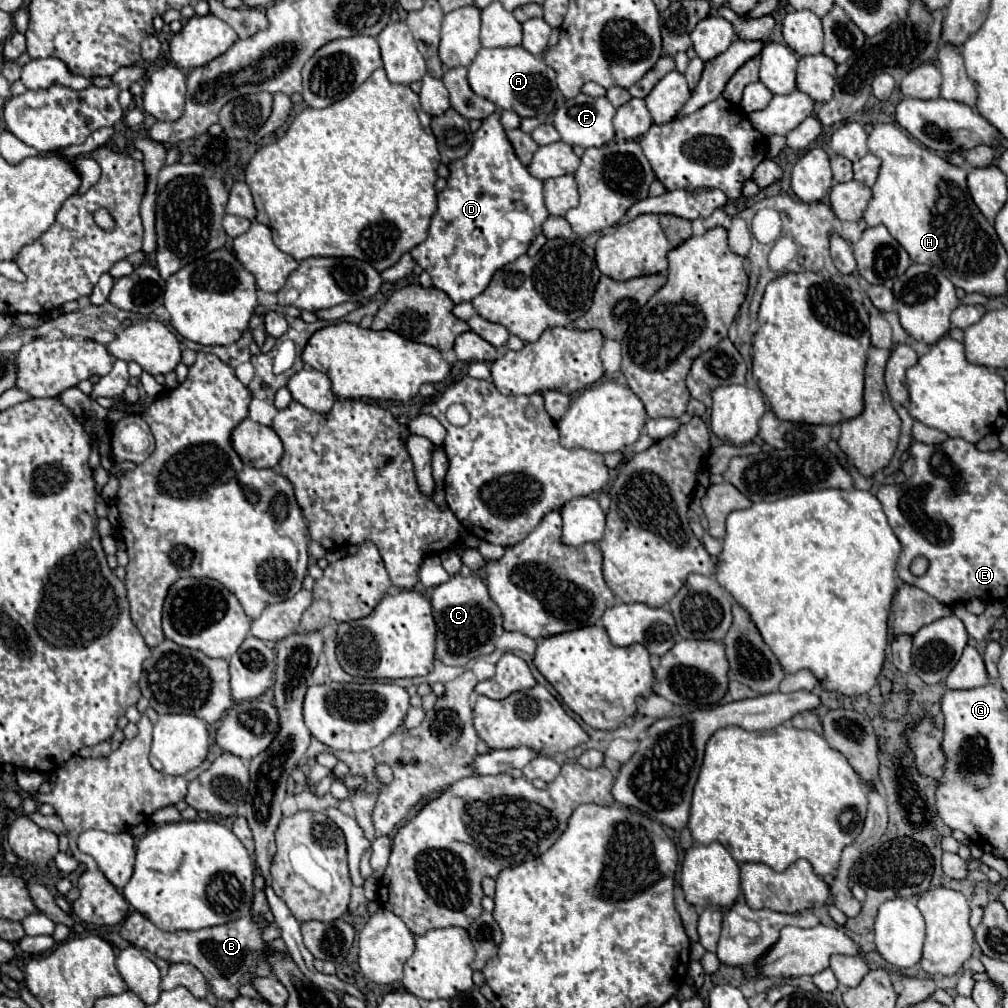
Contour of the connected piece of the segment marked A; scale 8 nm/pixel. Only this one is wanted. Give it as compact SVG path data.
M522 46L482 48L468 66L468 82L478 96L494 102L500 110L514 110L520 118L546 120L554 112L558 96L554 70L540 56L530 54Z

